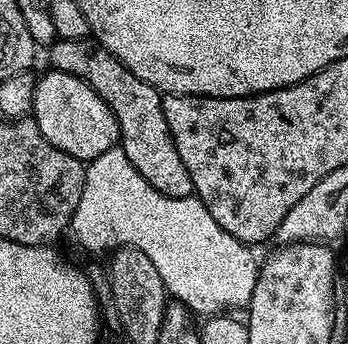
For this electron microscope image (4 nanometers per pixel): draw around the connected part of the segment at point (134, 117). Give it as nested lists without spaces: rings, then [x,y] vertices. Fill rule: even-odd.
[[[91,36],[82,40],[57,38],[54,45],[47,47],[46,54],[47,65],[51,69],[78,76],[112,109],[120,129],[118,145],[126,152],[130,164],[142,172],[150,188],[162,192],[162,196],[193,197],[190,172],[186,172],[186,164],[182,164],[178,148],[174,148],[170,124],[166,124],[161,91],[146,84],[146,80],[134,76],[134,72],[127,70],[101,42]]]

